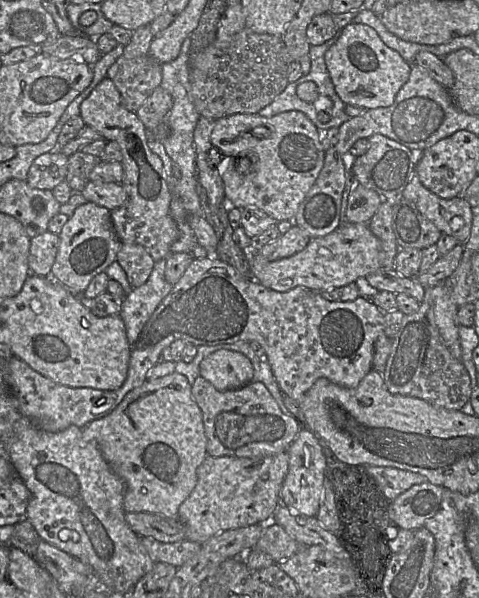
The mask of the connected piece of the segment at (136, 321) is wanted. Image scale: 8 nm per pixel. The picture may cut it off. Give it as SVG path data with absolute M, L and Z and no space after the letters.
M166 259L155 262L146 283L137 288L131 286L125 271L116 260L105 270L109 279L118 281L126 294L120 316L125 324L130 347L135 344L144 325L173 288L165 279L165 268Z

